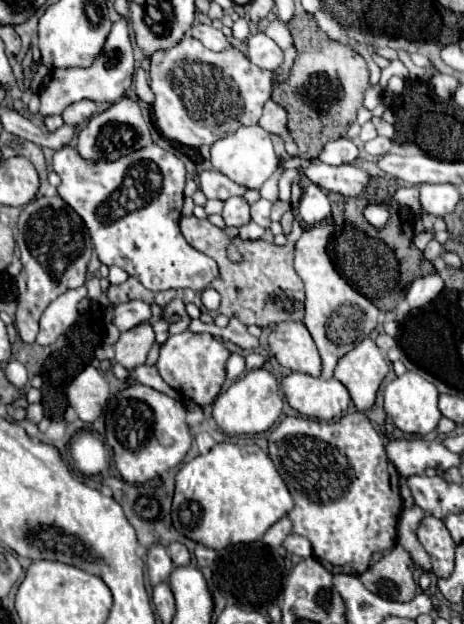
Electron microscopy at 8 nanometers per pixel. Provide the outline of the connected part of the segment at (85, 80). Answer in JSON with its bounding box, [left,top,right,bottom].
[39,16,133,116]

